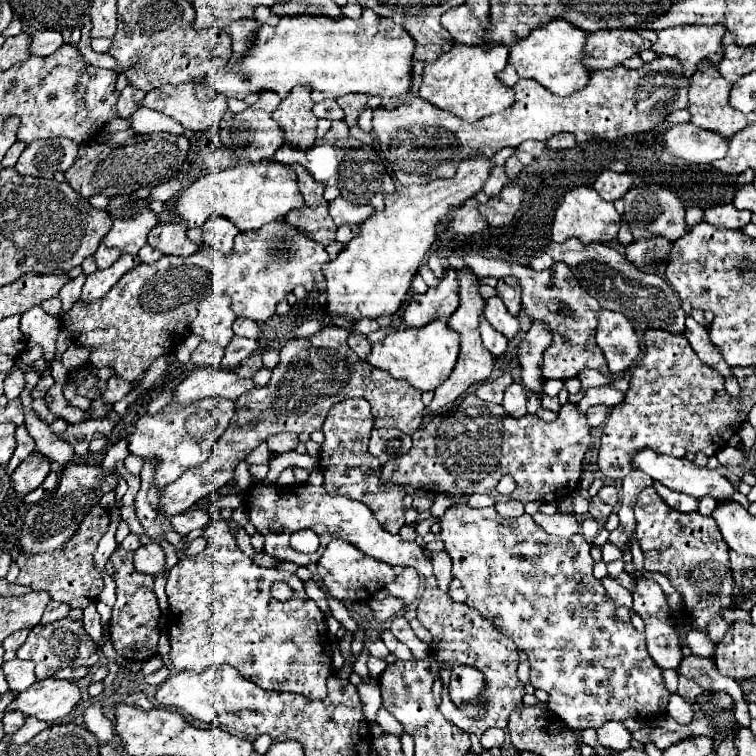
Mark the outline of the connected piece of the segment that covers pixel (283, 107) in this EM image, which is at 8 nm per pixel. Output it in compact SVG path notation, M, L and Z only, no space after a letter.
M301 88L293 92L291 98L281 100L273 112L273 120L279 122L285 138L291 140L299 150L307 150L317 140L317 118L313 114L313 102L307 88Z

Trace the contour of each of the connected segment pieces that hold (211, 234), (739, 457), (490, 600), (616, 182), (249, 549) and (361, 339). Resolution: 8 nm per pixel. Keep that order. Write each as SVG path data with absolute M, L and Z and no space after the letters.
M211 216L203 224L203 242L207 242L213 250L223 254L231 254L233 240L239 234L239 228L223 216Z
M725 446L721 452L717 452L717 460L721 466L741 466L745 462L745 454L739 448Z
M457 504L457 506L451 506L447 508L447 512L439 518L439 524L441 524L441 540L445 544L445 550L447 554L451 556L453 560L453 576L457 580L463 582L463 590L467 592L467 604L475 610L479 610L485 618L489 618L499 630L501 634L509 636L517 646L519 650L527 652L529 656L529 662L531 662L531 684L535 688L541 688L549 694L549 700L547 700L547 708L551 712L555 712L563 722L565 726L571 726L575 730L585 730L585 728L599 728L603 726L605 722L609 720L627 720L627 718L635 718L635 720L643 720L643 722L649 722L653 720L659 712L665 710L667 706L667 700L669 700L669 690L665 688L665 682L663 682L663 670L653 662L653 658L649 656L647 652L647 644L645 644L645 634L637 632L633 628L633 624L627 624L627 622L619 622L615 618L615 610L617 606L613 604L613 600L609 598L609 594L605 592L603 584L593 576L593 558L591 558L591 546L589 542L583 540L581 534L575 534L571 542L559 542L561 538L559 536L551 536L547 534L541 526L537 526L533 522L531 516L523 514L519 518L503 518L497 513L495 508L481 508L475 509L471 506L463 506L463 504Z
M605 170L597 176L597 180L593 182L593 188L597 190L597 194L607 200L607 202L615 202L619 198L623 198L623 194L631 188L633 184L633 176L631 174L617 174L611 170Z
M229 520L229 524L237 530L237 542L239 542L239 546L241 546L241 550L245 550L249 556L255 556L257 552L253 550L253 546L251 546L250 535L248 535L244 529L237 524L237 522L233 522L233 520Z
M349 334L347 344L349 344L351 350L353 350L357 356L361 356L361 358L365 358L365 356L369 354L369 350L371 350L371 344L367 342L367 338L365 338L363 334Z

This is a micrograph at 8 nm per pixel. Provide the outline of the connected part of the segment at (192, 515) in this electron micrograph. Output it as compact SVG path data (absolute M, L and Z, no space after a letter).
M197 508L197 510L187 510L185 514L177 514L171 516L171 526L175 532L179 532L181 536L187 536L189 532L197 530L197 528L205 528L209 522L209 516L205 510Z

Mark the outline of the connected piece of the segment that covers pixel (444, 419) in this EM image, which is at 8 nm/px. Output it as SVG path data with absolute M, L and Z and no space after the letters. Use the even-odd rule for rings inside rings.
M599 386L589 388L583 398L577 404L563 404L559 416L555 422L545 422L535 414L525 414L523 418L511 418L503 406L487 404L479 400L475 394L467 394L463 400L455 400L443 410L439 410L431 420L427 420L411 438L413 446L407 454L383 464L381 478L387 482L387 488L393 486L411 486L417 490L427 490L435 494L493 494L497 500L521 500L521 502L555 502L571 496L577 490L581 472L583 472L583 456L591 448L591 428L587 426L587 410L593 404L605 404L605 406L617 406L623 402L625 394L613 386ZM503 474L509 474L517 488L509 496L497 494L497 484Z

